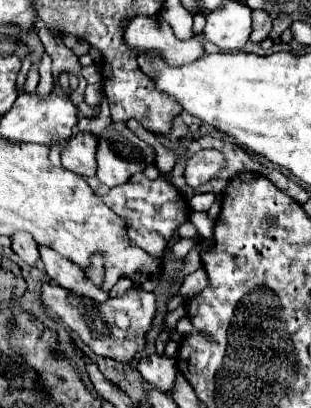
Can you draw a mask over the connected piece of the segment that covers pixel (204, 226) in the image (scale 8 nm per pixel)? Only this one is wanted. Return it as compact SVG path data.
M191 213L191 217L189 217L189 221L197 227L197 231L205 237L205 239L209 239L209 237L213 237L213 219L209 219L209 215L207 213Z

